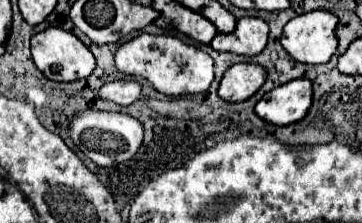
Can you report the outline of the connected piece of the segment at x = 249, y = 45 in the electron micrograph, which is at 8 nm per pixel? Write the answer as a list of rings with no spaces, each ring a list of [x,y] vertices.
[[[245,16],[237,22],[237,28],[233,32],[229,32],[229,34],[219,32],[211,40],[211,46],[219,52],[255,56],[265,48],[267,36],[269,36],[269,26],[263,18]]]

